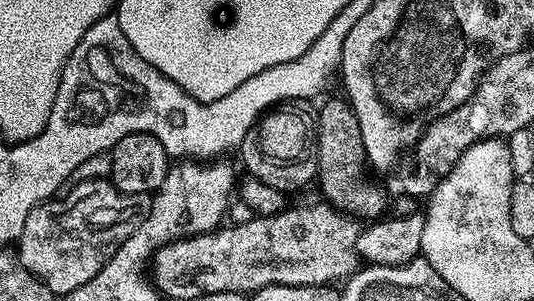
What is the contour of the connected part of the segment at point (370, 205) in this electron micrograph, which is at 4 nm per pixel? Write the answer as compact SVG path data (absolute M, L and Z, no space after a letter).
M344 98L329 99L318 111L317 120L317 179L321 183L321 191L326 200L339 211L352 215L358 221L376 221L386 214L385 206L389 199L385 191L369 179L365 172L367 158L363 133L359 129L359 121L353 108Z

